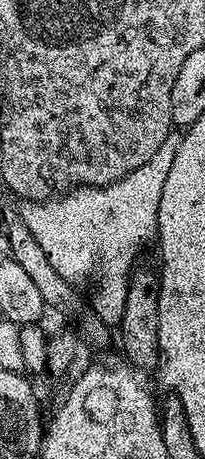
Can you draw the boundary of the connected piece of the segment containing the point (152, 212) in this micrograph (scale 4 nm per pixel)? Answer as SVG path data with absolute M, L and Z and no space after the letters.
M173 136L164 139L164 143L160 143L160 151L156 151L156 155L152 155L144 167L136 167L136 171L107 185L83 185L44 201L26 199L21 202L20 216L24 227L32 231L36 243L40 243L44 255L48 255L48 261L52 267L56 267L58 274L68 282L91 281L94 284L92 312L108 327L117 326L121 322L130 274L139 264L138 256L142 248L158 236L160 195L164 195L164 179L168 179L168 171L172 168L176 145L177 140Z

